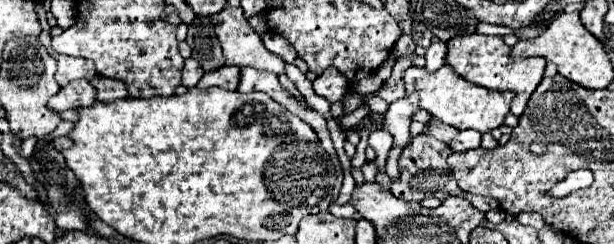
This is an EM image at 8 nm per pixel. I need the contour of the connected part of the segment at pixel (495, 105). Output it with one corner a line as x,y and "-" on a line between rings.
442,65
436,73
426,73
422,67
408,67
404,73
406,93
418,91
420,95
420,109
428,111
432,117
444,121
446,125
452,125
456,129
474,129
478,133
488,133
496,127
500,127
510,113
510,103
514,99
514,93
510,91
490,91
482,89
478,85
470,85
470,81
458,77
450,65

